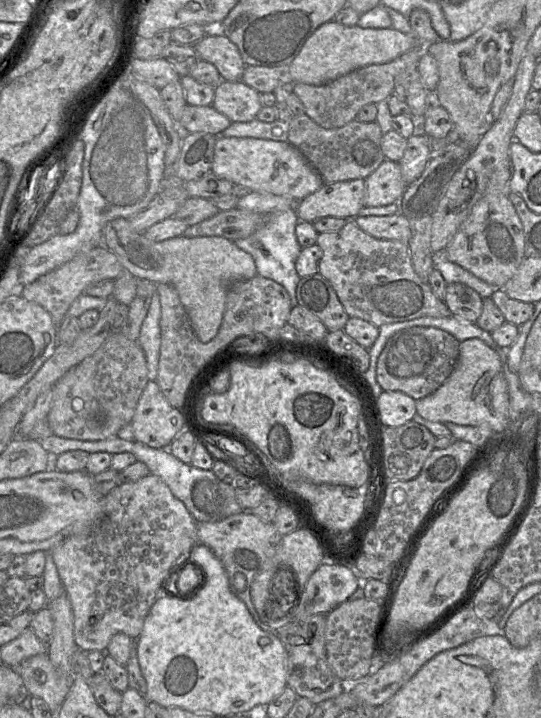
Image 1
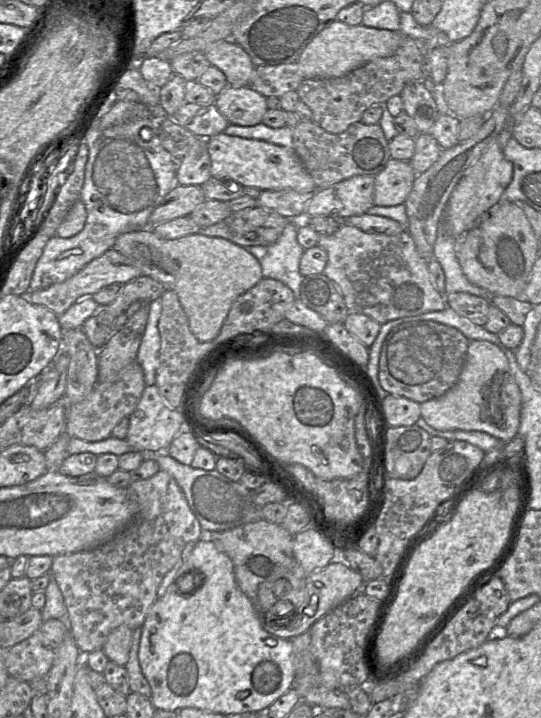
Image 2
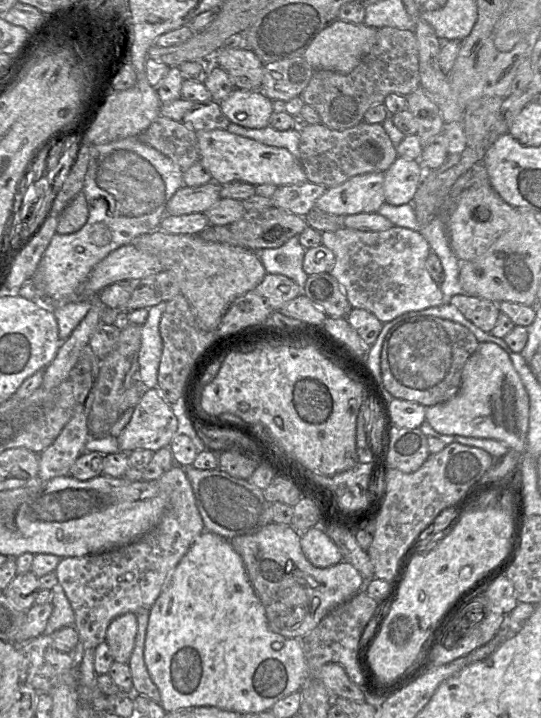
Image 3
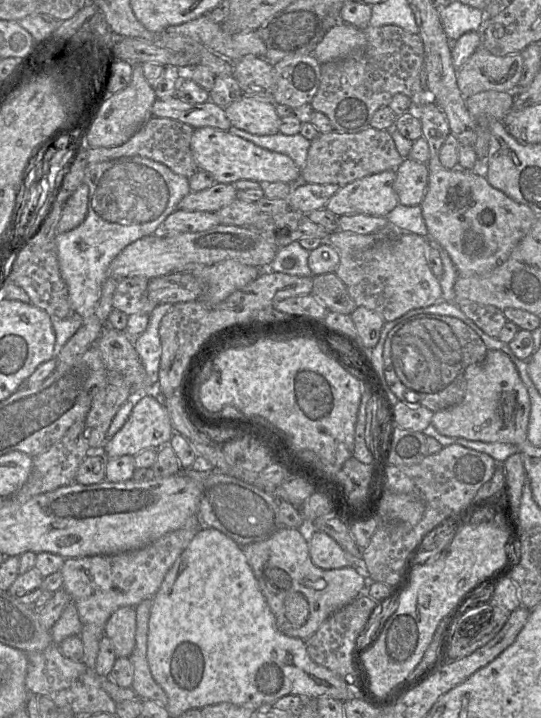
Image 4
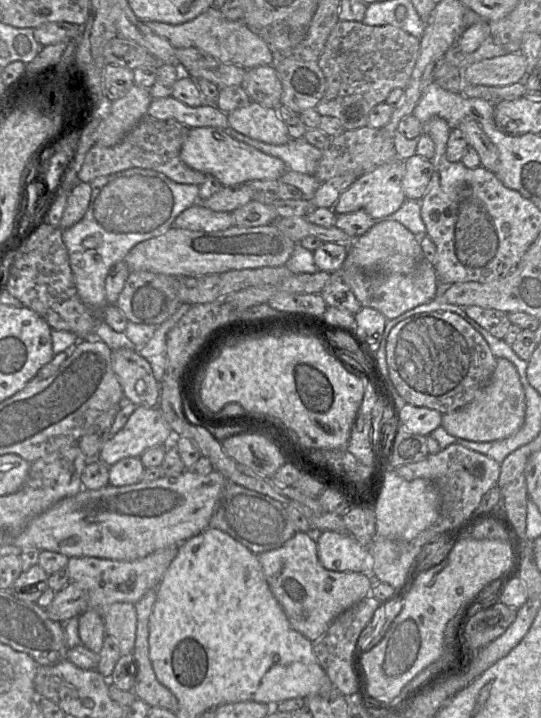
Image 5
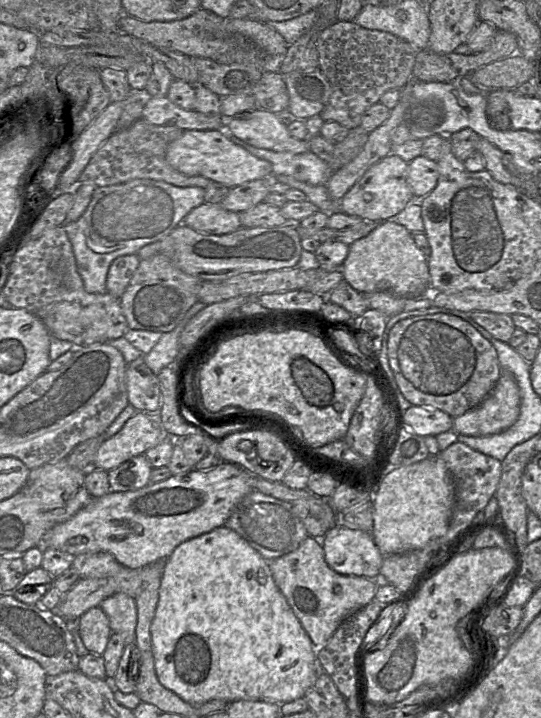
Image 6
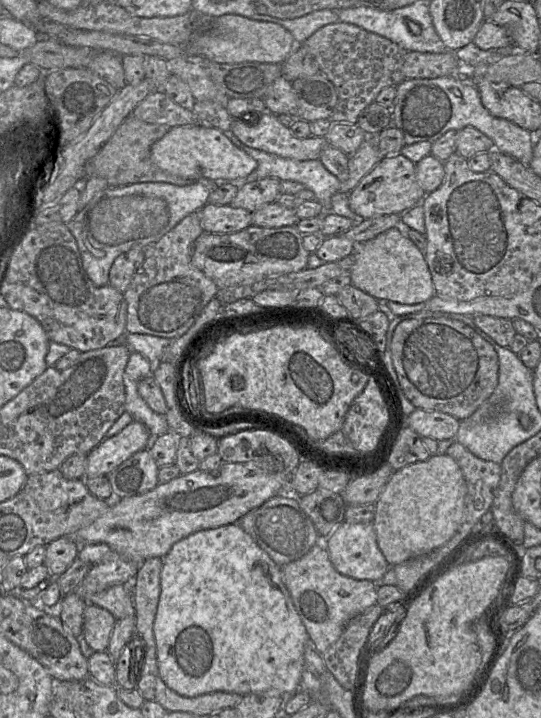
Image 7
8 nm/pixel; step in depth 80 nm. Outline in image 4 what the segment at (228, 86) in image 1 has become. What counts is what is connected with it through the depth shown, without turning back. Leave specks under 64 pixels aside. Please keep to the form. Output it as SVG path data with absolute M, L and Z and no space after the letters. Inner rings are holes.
M243 95L224 112L231 125L255 135L274 135L279 131L281 118L275 111L274 100Z

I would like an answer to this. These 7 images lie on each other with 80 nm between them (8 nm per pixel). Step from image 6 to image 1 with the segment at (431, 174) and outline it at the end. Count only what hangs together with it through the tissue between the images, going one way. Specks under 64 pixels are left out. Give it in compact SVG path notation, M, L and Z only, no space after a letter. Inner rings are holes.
M385 159L384 162L365 178L364 207L387 206L401 200L407 184L399 162Z

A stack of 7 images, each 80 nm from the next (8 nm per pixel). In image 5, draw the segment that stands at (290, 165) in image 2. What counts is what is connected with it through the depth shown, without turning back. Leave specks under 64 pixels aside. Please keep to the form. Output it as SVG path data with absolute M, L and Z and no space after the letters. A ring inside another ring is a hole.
M213 127L190 129L182 145L180 158L188 167L217 178L223 187L254 180L279 180L287 171L281 159L234 139L221 128Z

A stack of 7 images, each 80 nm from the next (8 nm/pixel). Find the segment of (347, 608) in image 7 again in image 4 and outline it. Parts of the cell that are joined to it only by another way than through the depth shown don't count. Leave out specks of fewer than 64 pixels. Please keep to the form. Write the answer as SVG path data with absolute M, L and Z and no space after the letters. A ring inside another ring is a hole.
M280 527L268 539L241 547L274 614L278 630L287 636L307 640L331 614L365 593L361 564L360 568L319 568L312 562L308 542L298 529ZM294 592L303 594L309 604L308 619L300 628L294 628L285 614L285 598Z

